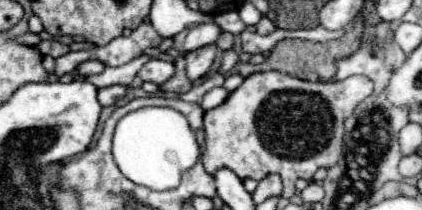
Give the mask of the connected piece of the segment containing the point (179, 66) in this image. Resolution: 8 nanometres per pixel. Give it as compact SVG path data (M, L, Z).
M179 55L177 61L175 61L175 75L161 85L163 91L173 91L173 93L185 93L193 87L191 79L187 77L187 71L185 71L185 55Z

